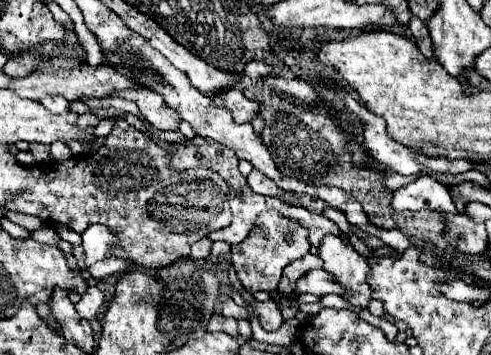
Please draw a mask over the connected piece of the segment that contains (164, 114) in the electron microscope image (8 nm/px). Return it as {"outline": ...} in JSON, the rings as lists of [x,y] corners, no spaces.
{"outline":[[[124,90],[120,92],[120,96],[124,96],[126,100],[132,100],[138,104],[140,112],[144,114],[144,118],[158,130],[178,130],[180,126],[180,118],[174,110],[170,110],[166,106],[166,102],[162,102],[162,96],[152,92],[152,90]]]}

